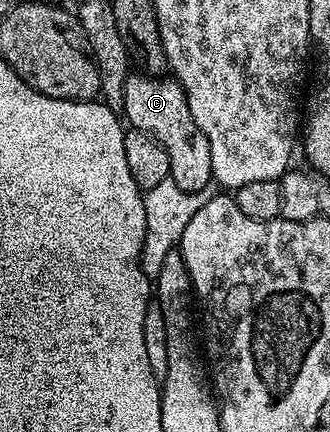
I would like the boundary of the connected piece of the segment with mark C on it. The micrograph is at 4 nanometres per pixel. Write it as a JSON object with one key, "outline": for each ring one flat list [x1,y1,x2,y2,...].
{"outline":[[130,73,126,77,123,99,124,122,134,131,142,131,155,137,155,141,159,141,159,145,167,149,169,178,175,181,175,185,179,185,179,189,201,191,214,182,211,169,211,145,207,145,207,137,203,137,203,129,195,125,195,117,191,117,187,97,176,79]]}

